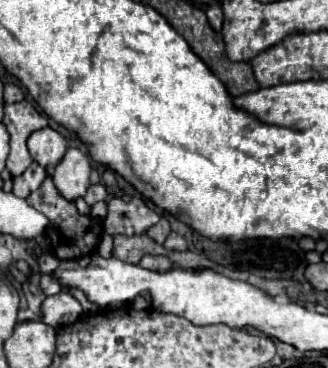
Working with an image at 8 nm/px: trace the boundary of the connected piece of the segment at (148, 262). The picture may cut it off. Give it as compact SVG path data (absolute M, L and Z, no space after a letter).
M146 254L146 256L140 260L140 266L142 266L142 268L148 268L148 270L170 270L170 268L172 268L172 262L170 262L166 256Z

